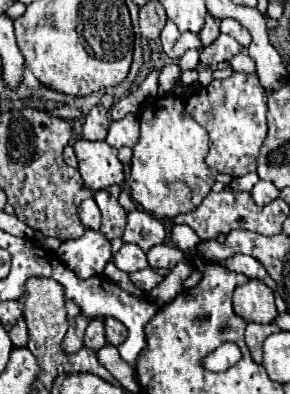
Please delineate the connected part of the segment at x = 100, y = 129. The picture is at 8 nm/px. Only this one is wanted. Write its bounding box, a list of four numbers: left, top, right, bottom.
[82,105,108,141]

